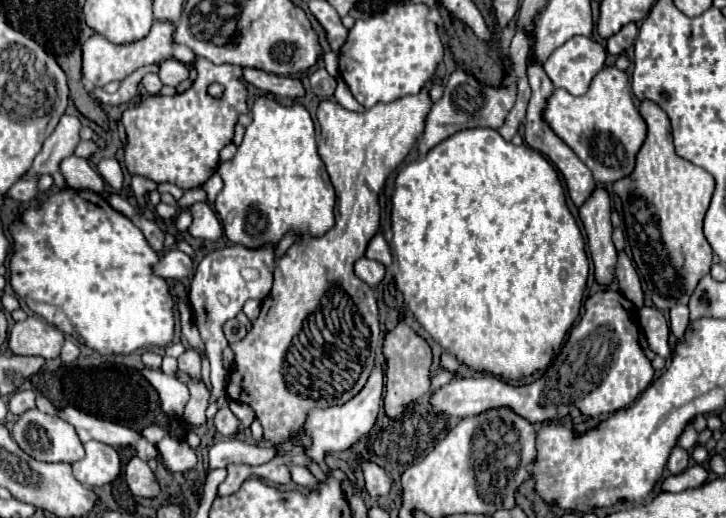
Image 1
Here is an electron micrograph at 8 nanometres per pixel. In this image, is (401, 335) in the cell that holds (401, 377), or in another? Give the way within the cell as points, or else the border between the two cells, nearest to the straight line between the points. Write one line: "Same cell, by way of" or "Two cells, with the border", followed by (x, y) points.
Same cell, by way of (397, 356)

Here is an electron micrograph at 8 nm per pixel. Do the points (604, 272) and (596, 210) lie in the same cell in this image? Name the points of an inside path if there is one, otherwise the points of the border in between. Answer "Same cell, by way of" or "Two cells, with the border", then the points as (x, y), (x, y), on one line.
Same cell, by way of (596, 240)

